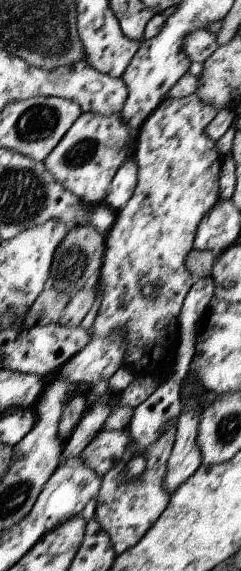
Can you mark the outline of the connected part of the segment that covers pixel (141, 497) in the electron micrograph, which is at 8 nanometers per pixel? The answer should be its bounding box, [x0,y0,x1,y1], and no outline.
[94,420,177,555]

